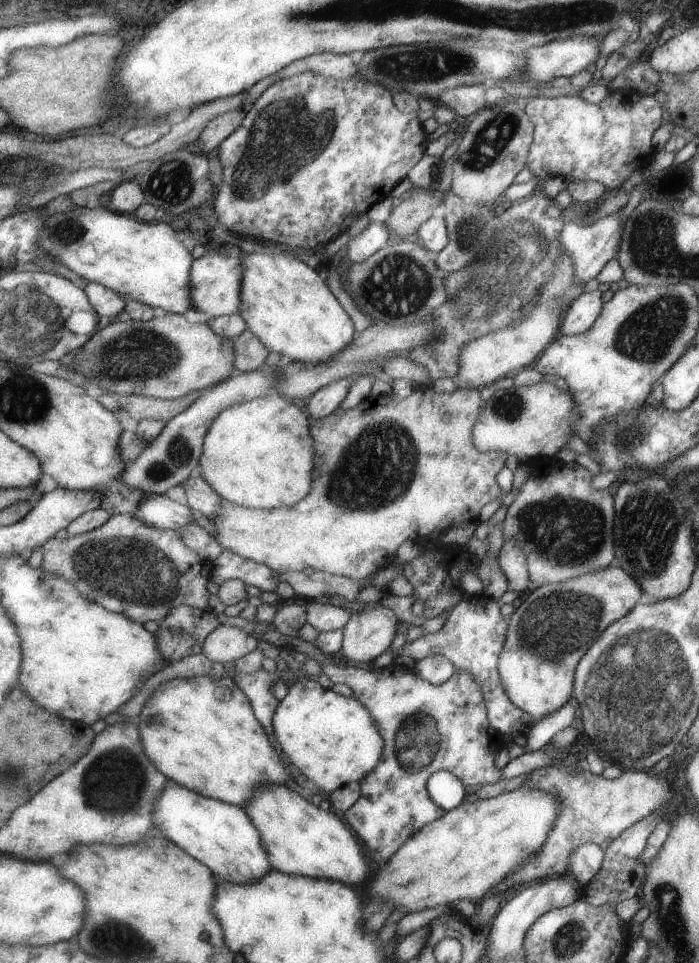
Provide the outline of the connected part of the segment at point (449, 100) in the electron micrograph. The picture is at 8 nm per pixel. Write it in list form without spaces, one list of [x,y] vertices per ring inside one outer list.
[[[461,85],[454,89],[445,89],[437,98],[440,106],[454,110],[459,116],[467,116],[473,112],[479,112],[483,107],[489,107],[485,103],[486,85]]]

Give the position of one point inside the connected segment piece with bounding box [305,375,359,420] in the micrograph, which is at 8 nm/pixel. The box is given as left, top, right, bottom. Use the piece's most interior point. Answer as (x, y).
(324, 401)

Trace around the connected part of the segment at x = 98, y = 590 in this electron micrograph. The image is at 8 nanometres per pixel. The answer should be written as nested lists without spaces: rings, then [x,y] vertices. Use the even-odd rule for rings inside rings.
[[[131,514],[111,515],[99,528],[88,533],[68,535],[64,539],[51,537],[43,544],[42,566],[47,572],[70,580],[77,593],[99,603],[114,613],[124,614],[133,622],[143,624],[147,620],[156,623],[173,607],[187,605],[199,610],[209,609],[209,592],[205,587],[210,580],[211,560],[201,559],[180,540],[180,530],[161,530],[144,525]],[[133,538],[151,538],[151,544],[137,542]]]

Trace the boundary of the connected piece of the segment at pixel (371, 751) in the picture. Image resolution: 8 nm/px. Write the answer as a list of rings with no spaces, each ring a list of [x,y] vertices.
[[[295,678],[287,683],[288,691],[273,711],[272,727],[275,742],[282,753],[306,780],[311,780],[321,794],[328,795],[344,784],[355,782],[369,772],[381,756],[382,740],[365,707],[353,697],[343,697],[322,688],[316,678]]]

